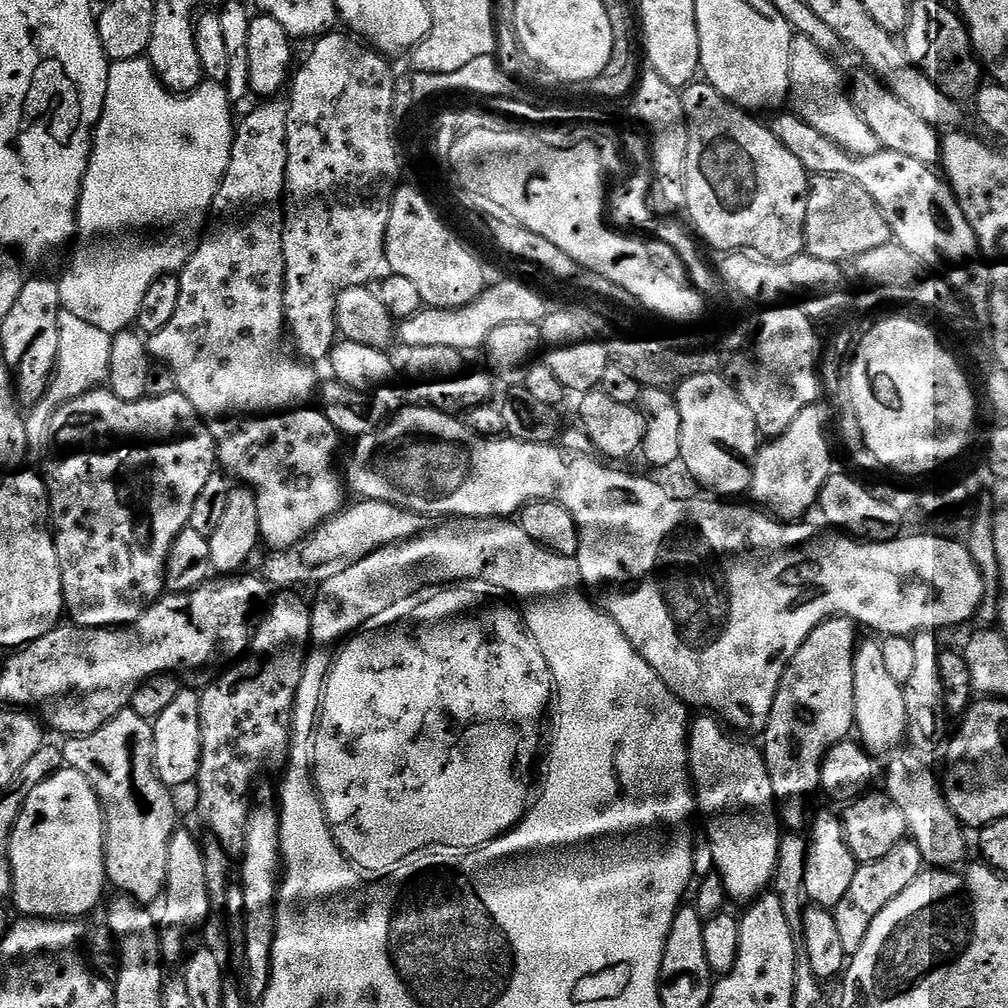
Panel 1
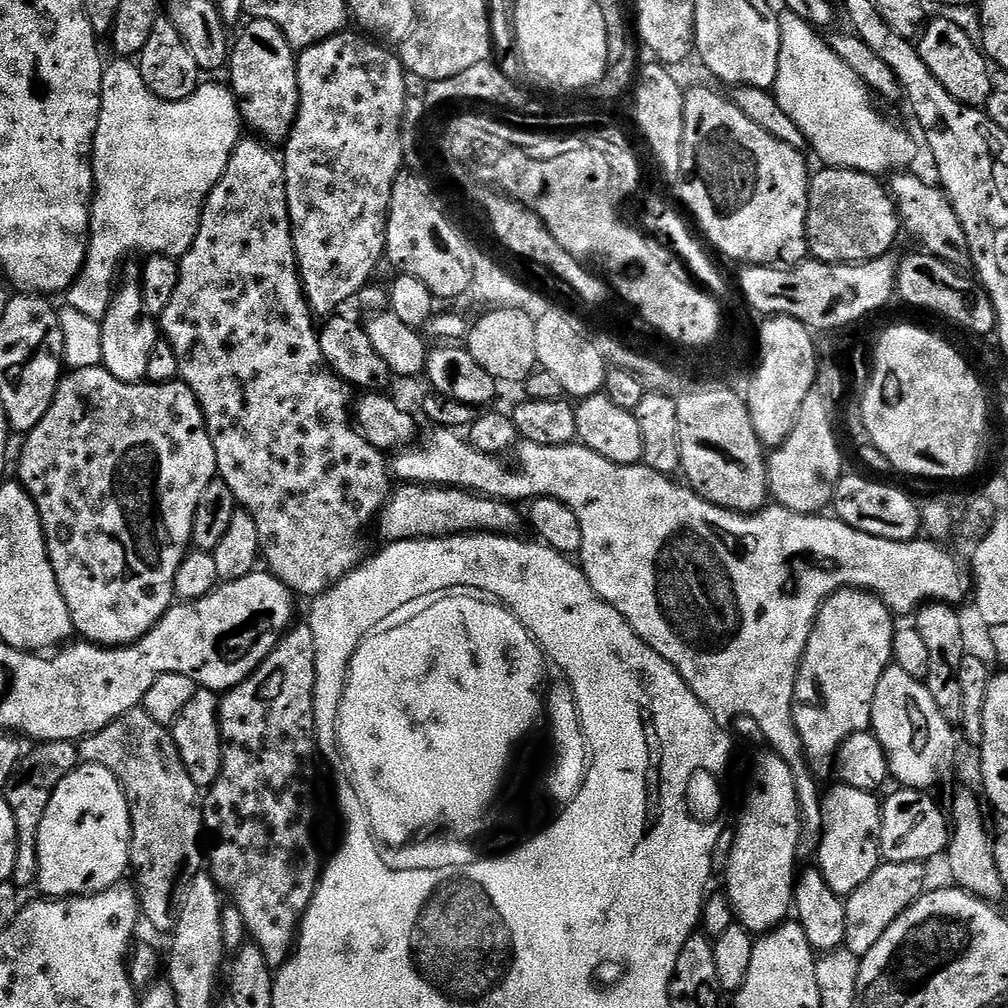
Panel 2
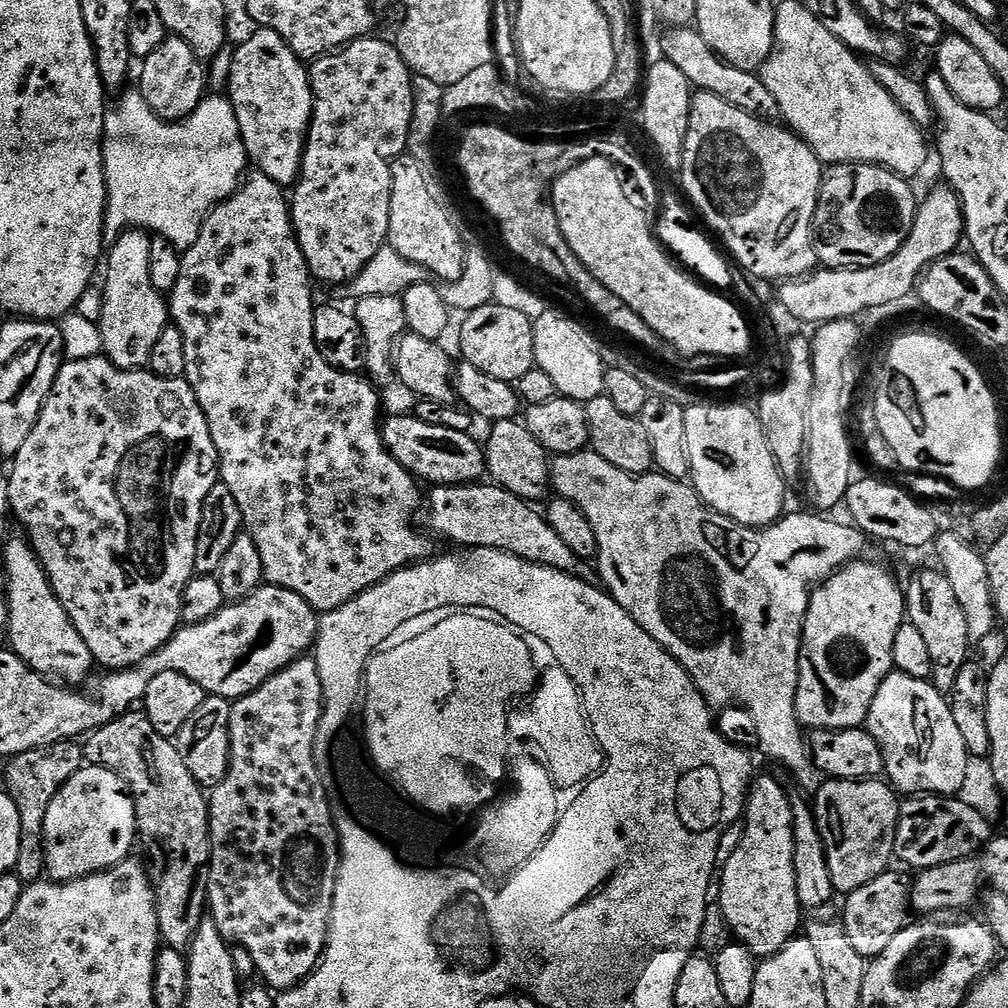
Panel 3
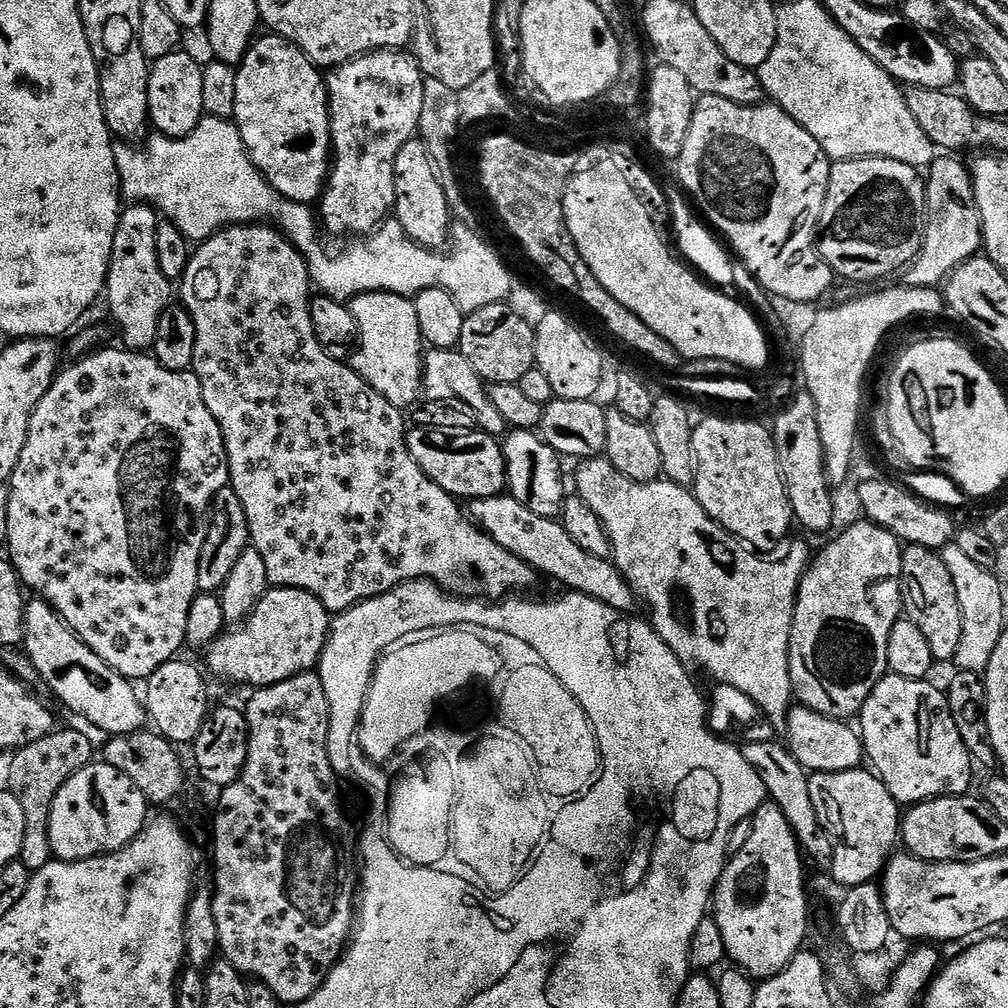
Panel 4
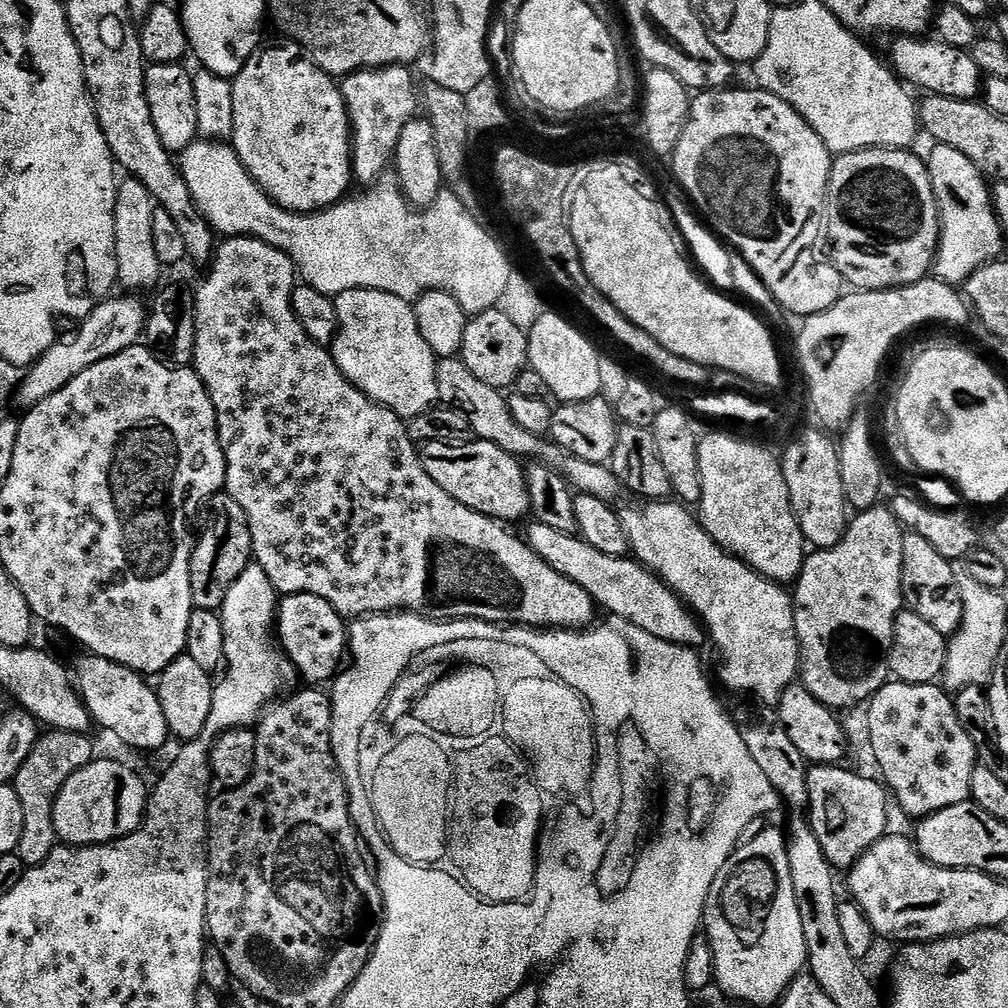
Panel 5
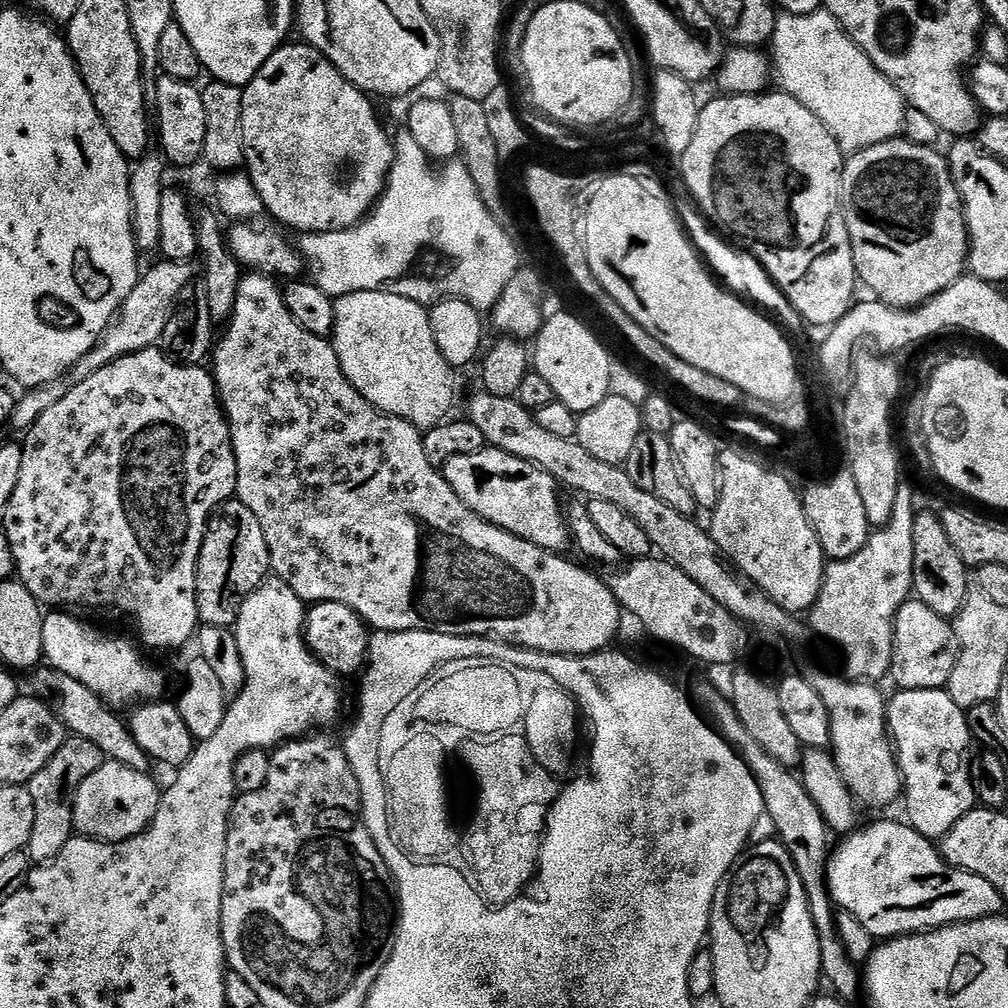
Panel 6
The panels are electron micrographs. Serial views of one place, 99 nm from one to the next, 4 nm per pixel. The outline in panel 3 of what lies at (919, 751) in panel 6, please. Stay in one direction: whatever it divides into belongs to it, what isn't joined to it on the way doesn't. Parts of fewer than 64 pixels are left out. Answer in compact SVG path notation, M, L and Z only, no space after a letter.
M892 671L874 694L866 729L881 748L884 772L897 793L956 796L962 790L968 747L954 722L951 703L931 682Z

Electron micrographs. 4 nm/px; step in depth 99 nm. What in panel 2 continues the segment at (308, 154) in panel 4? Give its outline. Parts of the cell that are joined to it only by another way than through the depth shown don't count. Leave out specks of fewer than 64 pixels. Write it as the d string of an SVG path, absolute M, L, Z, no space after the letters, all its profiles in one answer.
M249 19L243 28L244 33L237 40L235 37L230 48L230 87L236 95L240 119L256 131L253 133L257 137L263 138L269 145L280 146L288 139L296 121L300 101L296 73L298 56L274 22Z

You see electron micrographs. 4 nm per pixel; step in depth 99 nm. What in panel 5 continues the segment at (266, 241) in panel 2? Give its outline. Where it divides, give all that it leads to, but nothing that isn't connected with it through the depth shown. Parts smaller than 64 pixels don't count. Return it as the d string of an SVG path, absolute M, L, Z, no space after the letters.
M233 236L225 239L217 247L207 269L208 280L204 280L194 289L196 310L196 341L193 358L195 372L208 386L208 393L221 417L232 416L236 423L236 437L224 444L224 457L228 463L224 488L227 495L242 506L250 522L252 535L252 555L255 563L260 564L277 593L284 596L294 594L314 594L326 598L334 610L345 618L374 616L378 612L398 612L411 610L433 620L485 620L491 624L518 624L526 628L571 628L579 630L589 627L597 619L596 603L570 578L562 578L554 566L546 566L538 554L529 546L527 539L507 532L505 525L492 516L470 510L462 506L426 470L420 461L420 453L412 436L408 432L406 420L392 409L384 408L370 399L364 392L350 383L342 370L335 364L331 351L325 345L315 344L306 334L302 322L296 317L292 305L292 292L298 286L298 273L294 262L283 252L266 242L252 236Z

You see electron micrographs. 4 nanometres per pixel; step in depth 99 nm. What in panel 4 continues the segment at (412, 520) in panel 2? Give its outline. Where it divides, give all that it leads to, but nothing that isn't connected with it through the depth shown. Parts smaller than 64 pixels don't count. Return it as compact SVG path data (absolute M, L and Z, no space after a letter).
M507 494L471 501L466 512L472 523L478 525L487 536L494 538L502 550L510 550L510 554L522 558L522 562L526 562L541 577L549 576L565 584L565 589L586 594L625 614L631 613L632 607L637 607L635 592L611 559L603 560L594 558L594 554L586 554L586 550L581 550L572 541L570 534L566 534L559 519L541 518Z

